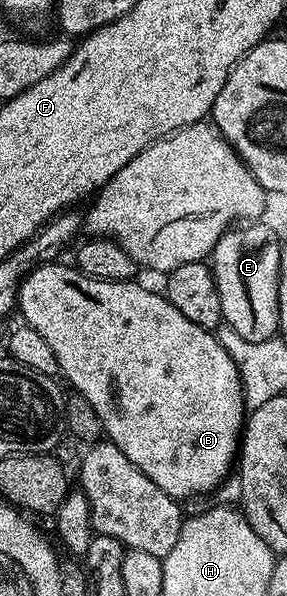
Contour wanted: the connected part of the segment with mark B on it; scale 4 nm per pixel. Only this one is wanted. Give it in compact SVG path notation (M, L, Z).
M62 262L41 263L21 280L18 311L24 314L23 322L29 327L38 329L38 333L42 333L43 339L49 343L50 350L54 352L54 357L58 357L60 375L68 378L68 383L72 386L71 390L75 394L86 397L86 401L90 401L90 409L98 413L98 421L104 426L104 435L114 445L118 445L118 449L122 449L122 453L126 453L126 457L130 457L130 461L134 461L134 465L138 465L138 469L146 473L146 477L150 477L150 481L154 481L158 489L162 489L171 499L177 501L188 501L193 497L207 496L215 492L228 479L237 462L246 422L240 374L230 353L226 353L224 346L216 340L215 334L209 328L198 326L194 321L190 321L190 317L182 317L182 313L178 313L178 309L174 309L174 305L168 300L167 294L160 292L159 295L158 292L143 287L140 281L95 279L82 273L75 265L68 264L67 267Z

